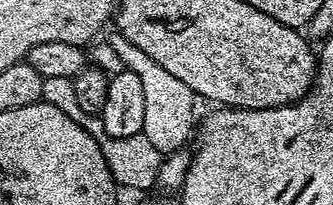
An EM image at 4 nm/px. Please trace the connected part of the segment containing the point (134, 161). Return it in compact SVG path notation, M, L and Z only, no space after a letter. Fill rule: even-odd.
M44 79L42 83L42 100L52 103L54 107L59 107L60 111L64 111L70 119L80 123L86 131L93 135L93 138L98 141L98 145L105 152L110 173L121 188L148 189L155 186L164 155L156 150L156 147L149 142L148 137L142 132L130 135L125 139L109 137L107 132L104 131L104 123L101 116L88 115L78 107L72 79Z

